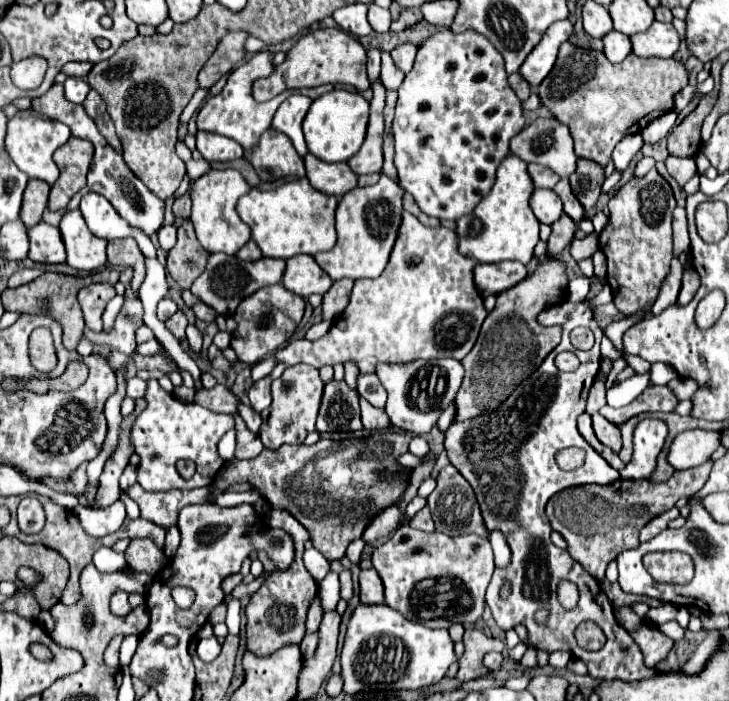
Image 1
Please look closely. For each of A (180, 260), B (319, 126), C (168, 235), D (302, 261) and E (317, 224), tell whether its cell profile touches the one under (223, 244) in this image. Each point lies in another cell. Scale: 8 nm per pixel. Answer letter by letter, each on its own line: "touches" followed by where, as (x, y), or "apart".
A: touches (197, 236)
B: apart
C: apart
D: apart
E: touches (239, 214)

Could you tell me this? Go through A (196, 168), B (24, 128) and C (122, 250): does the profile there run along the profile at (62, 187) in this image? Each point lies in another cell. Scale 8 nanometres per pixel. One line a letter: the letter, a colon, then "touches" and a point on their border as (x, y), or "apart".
A: apart
B: touches (55, 162)
C: apart

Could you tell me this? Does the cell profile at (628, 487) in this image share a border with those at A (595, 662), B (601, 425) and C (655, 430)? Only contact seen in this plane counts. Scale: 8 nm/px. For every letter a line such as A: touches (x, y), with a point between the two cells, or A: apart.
A: touches (568, 487)
B: apart
C: touches (636, 479)

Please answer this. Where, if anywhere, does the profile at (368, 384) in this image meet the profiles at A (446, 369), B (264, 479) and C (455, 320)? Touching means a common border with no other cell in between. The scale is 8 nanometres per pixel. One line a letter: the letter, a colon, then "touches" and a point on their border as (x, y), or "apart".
A: touches (383, 387)
B: apart
C: touches (367, 374)

